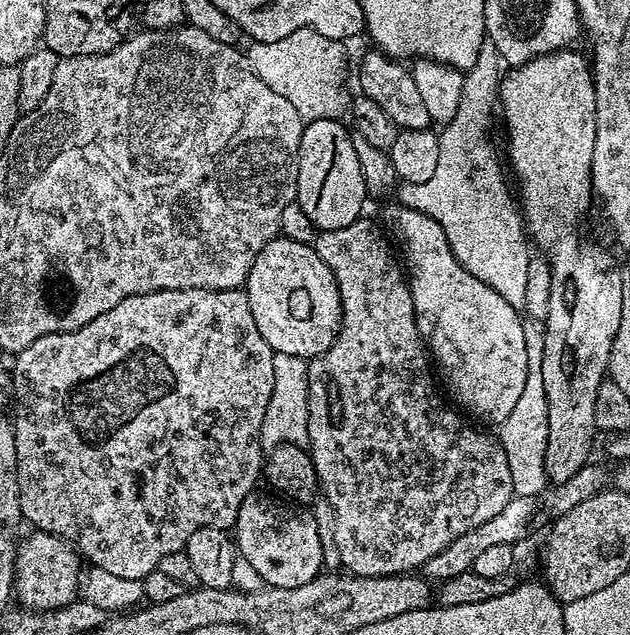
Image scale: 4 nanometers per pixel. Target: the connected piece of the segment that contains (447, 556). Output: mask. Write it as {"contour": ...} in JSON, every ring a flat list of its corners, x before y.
{"contour":[[595,464,583,465,581,471,577,471,577,475,558,482,551,487,555,489,548,488,536,498,511,497,509,503,505,503,505,508,497,515,493,515,493,519,481,523,480,527,475,527,472,531,465,532,464,535,445,547,445,550,427,560,421,570,422,574,428,580,442,583,456,575,470,572,474,568,477,556,481,555,486,548,501,547,502,545,518,546,518,541,525,540,534,531,535,520,553,523,558,517,565,515,565,511,573,511,573,507,577,507,577,503,585,503,585,499,603,492,609,483,609,469,607,473,605,466]]}

